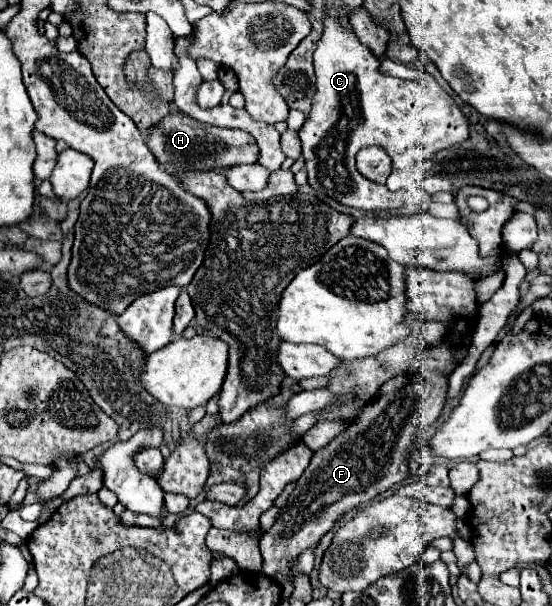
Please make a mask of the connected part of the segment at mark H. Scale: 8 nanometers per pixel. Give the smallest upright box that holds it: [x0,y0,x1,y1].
[146,111,258,173]

